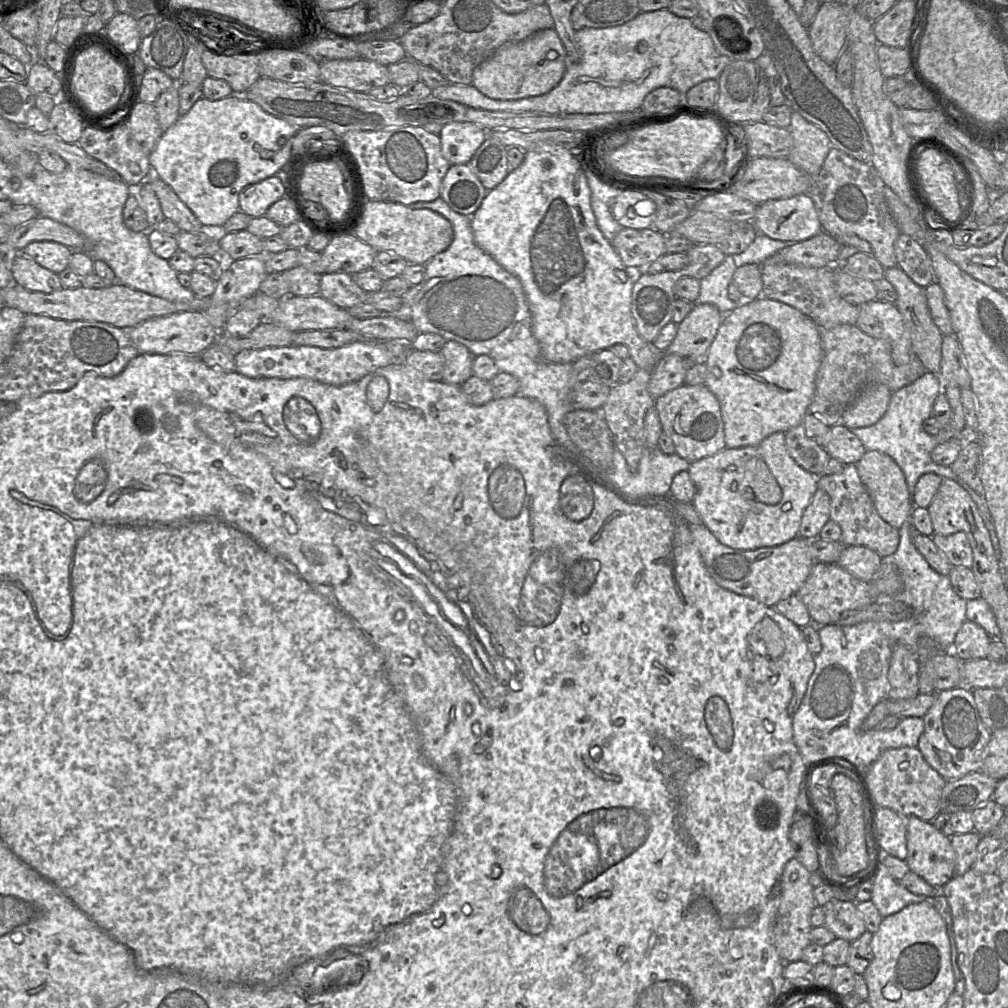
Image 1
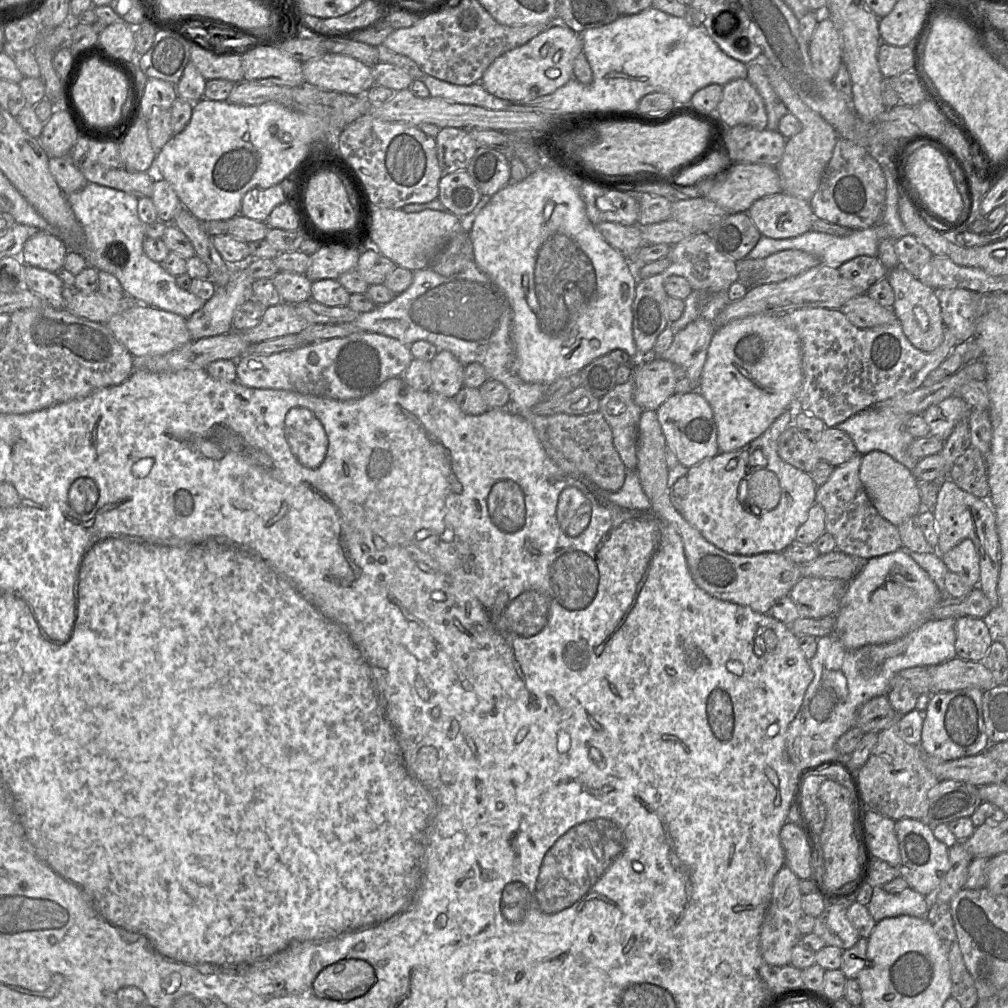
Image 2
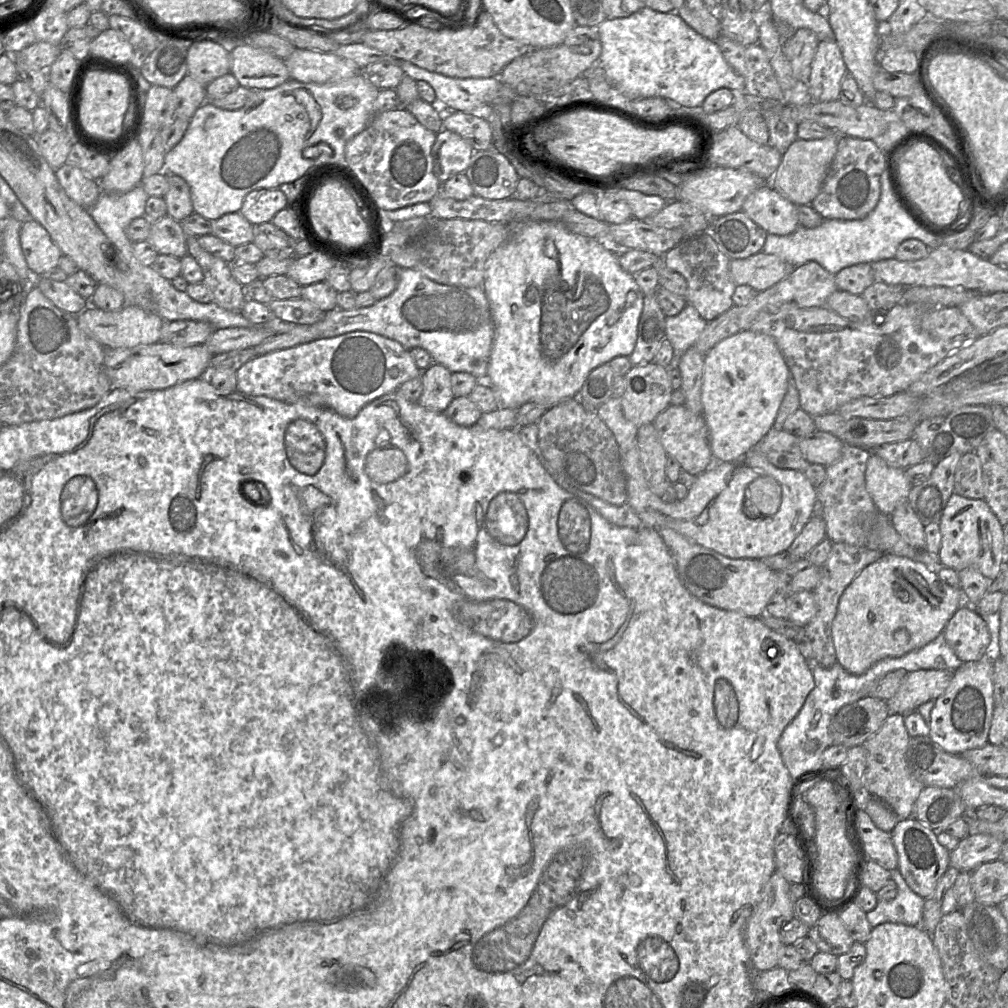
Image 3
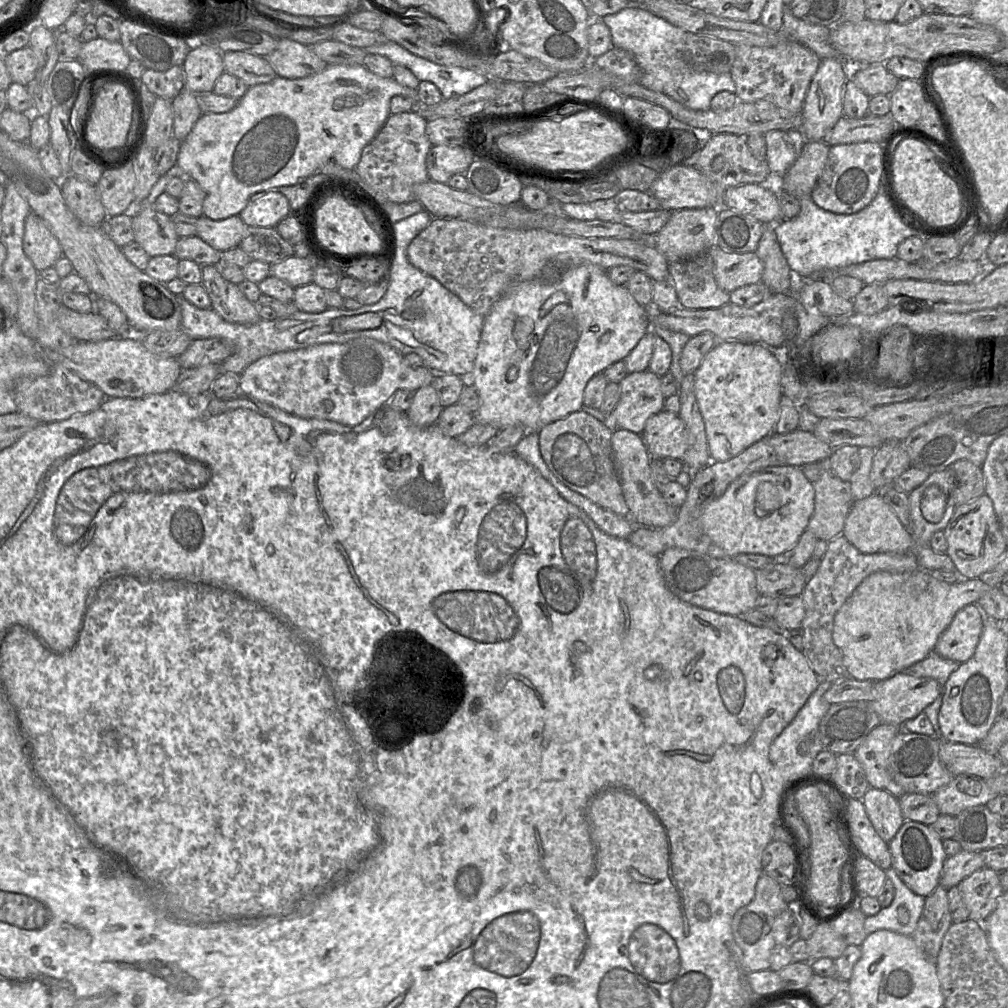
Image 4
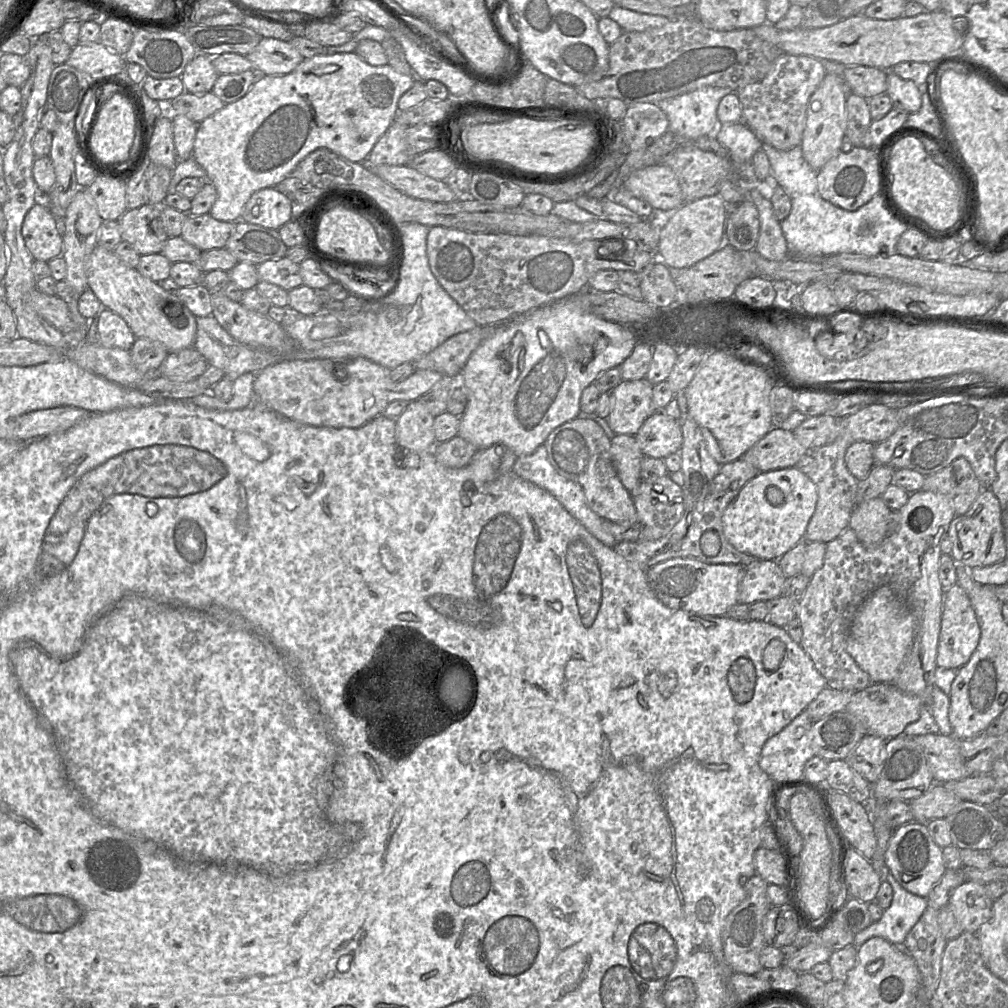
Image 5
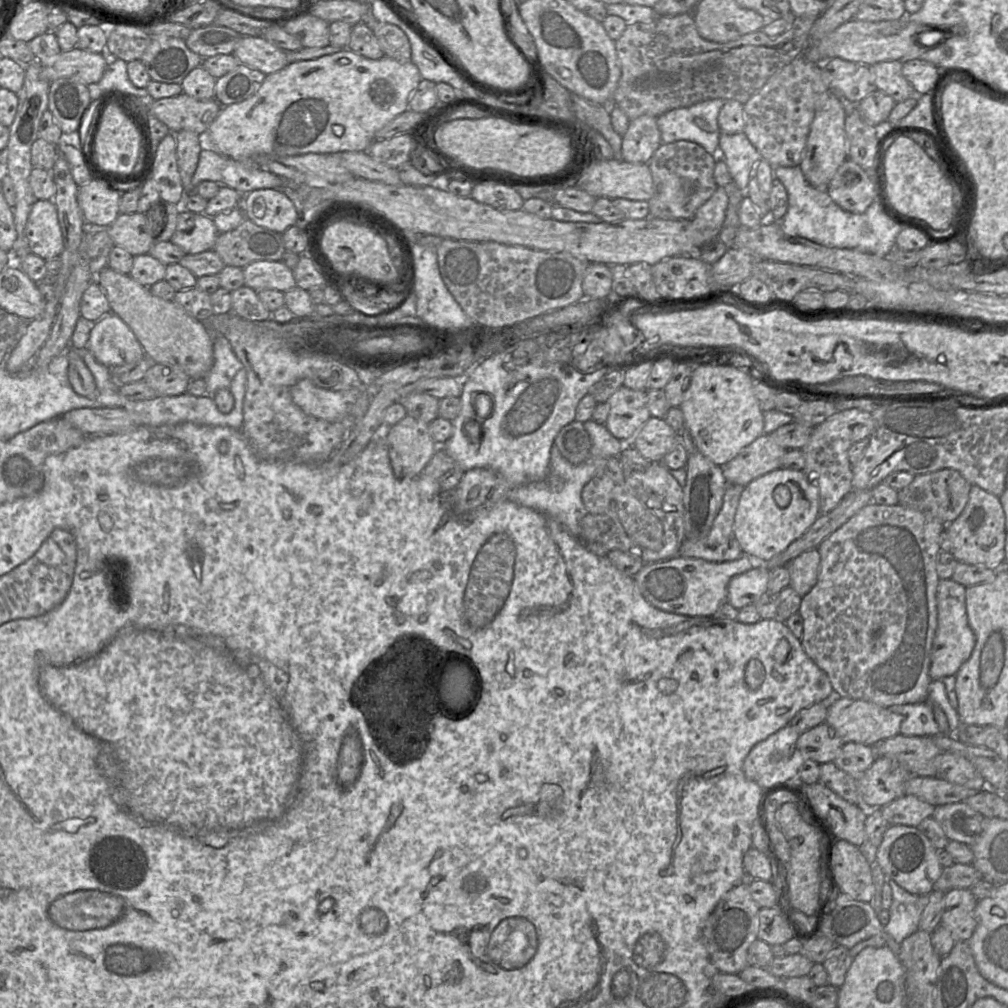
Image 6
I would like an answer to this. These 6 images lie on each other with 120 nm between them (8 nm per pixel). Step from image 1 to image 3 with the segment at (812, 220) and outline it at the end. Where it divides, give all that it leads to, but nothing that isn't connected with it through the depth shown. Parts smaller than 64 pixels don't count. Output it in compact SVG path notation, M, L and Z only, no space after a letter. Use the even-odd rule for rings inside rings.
M765 183L747 197L742 212L768 234L786 236L799 227L796 206Z

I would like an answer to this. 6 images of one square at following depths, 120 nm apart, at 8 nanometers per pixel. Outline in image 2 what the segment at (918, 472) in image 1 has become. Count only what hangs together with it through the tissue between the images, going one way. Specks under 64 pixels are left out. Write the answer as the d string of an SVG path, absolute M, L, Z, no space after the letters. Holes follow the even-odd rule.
M875 404L851 416L836 427L851 438L858 454L865 455L871 451L884 452L912 473L918 461L908 453L908 448L914 441L914 438L906 431L906 418L909 416L913 415L895 413L887 406Z

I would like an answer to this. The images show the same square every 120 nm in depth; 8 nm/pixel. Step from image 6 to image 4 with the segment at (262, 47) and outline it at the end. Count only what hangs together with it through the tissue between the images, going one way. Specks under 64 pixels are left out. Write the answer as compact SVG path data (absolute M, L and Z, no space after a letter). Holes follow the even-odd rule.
M289 38L278 39L277 48L263 57L277 76L288 79L304 78L321 72L327 66L307 45Z

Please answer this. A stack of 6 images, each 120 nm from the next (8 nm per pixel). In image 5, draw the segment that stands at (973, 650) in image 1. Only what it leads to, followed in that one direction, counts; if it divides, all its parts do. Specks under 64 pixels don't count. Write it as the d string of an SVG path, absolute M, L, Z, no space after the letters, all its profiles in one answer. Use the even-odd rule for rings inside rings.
M955 584L944 589L943 613L937 649L937 667L959 669L964 666L976 650L980 640L980 626L965 591Z

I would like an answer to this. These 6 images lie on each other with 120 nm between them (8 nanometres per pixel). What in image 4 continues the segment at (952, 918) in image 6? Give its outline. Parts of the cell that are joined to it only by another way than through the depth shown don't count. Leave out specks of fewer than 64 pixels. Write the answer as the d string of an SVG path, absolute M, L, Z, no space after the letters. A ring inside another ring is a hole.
M988 867L973 872L957 886L969 918L982 923L993 912L998 899L1004 893L999 873Z

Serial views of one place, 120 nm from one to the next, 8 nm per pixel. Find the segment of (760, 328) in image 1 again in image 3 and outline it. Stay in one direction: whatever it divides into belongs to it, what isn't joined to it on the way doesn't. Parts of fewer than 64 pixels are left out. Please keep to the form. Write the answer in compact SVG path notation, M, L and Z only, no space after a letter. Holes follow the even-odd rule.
M740 331L717 343L704 357L701 400L715 462L734 461L751 450L772 428L786 394L790 370L774 339Z

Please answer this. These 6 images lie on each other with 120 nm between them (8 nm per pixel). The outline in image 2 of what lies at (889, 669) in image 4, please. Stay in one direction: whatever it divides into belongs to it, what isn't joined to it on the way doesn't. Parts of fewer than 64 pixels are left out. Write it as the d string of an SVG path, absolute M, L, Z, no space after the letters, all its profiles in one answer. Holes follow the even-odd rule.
M907 550L874 557L863 562L862 570L848 582L833 634L847 649L892 643L931 620L932 609L942 598L943 593Z

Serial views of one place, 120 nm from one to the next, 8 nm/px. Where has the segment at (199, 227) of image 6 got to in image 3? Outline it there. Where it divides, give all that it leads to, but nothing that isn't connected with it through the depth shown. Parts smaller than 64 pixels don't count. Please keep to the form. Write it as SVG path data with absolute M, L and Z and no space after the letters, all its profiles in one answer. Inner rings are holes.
M240 212L226 213L216 220L211 220L211 234L237 247L250 243L254 239L254 225Z

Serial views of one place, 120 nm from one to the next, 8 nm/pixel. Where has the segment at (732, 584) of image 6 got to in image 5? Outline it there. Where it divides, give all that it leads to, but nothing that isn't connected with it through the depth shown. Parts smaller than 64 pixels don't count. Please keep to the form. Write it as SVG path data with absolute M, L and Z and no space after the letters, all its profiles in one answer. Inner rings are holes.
M755 560L745 569L739 584L738 602L751 604L777 598L784 594L787 582L777 560Z

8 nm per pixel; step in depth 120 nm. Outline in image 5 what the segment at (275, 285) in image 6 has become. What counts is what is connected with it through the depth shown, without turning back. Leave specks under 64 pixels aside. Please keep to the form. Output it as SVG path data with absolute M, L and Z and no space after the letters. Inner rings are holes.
M284 256L257 265L259 281L275 284L287 291L303 285L300 264Z

